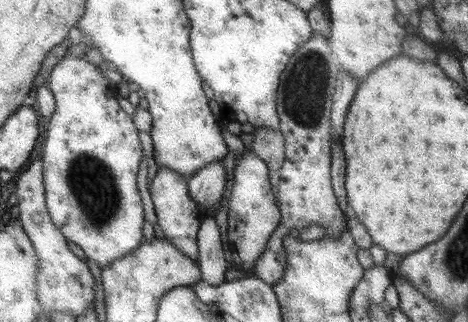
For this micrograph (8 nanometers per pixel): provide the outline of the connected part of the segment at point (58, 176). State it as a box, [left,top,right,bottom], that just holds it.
[45,53,149,269]

